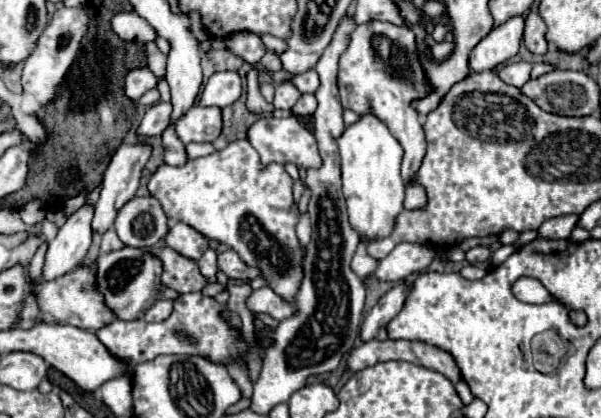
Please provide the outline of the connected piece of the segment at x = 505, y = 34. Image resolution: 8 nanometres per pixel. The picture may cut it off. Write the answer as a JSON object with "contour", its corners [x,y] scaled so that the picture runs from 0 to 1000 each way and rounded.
{"contour":[[[854,41],[834,65],[824,65],[780,127],[780,165],[800,175],[847,146],[864,122],[867,89],[870,89],[870,41]]]}

